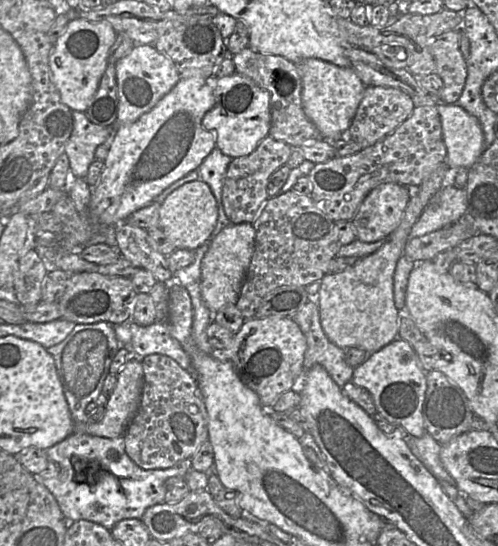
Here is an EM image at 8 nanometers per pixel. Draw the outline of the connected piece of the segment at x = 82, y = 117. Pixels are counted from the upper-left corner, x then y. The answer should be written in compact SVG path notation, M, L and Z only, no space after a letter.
M72 111L73 130L65 152L70 161L71 177L86 178L95 158L96 148L112 134L112 127L100 126L89 120L86 112Z

